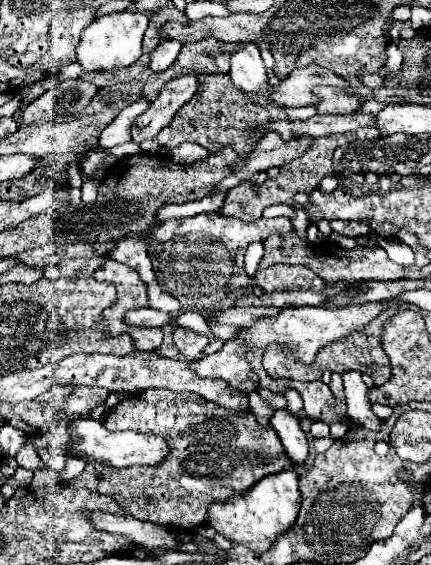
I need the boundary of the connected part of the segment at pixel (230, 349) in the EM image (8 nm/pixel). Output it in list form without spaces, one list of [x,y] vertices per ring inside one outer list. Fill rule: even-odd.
[[[226,341],[224,347],[200,361],[190,363],[200,377],[220,377],[234,389],[250,393],[258,385],[258,375],[250,369],[246,361],[246,349],[242,341]]]

